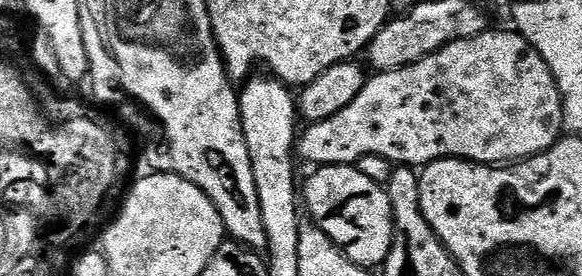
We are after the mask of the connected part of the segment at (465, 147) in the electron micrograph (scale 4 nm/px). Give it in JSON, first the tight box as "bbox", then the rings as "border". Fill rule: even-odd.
{"bbox":[294,29,563,169],"border":[[[488,29],[472,39],[446,43],[439,51],[407,67],[372,74],[361,93],[357,93],[337,117],[308,123],[302,128],[294,154],[312,163],[310,166],[315,169],[355,165],[366,155],[385,157],[392,165],[416,169],[439,159],[510,165],[548,151],[563,130],[563,98],[559,96],[559,87],[541,53],[514,29]]]}

